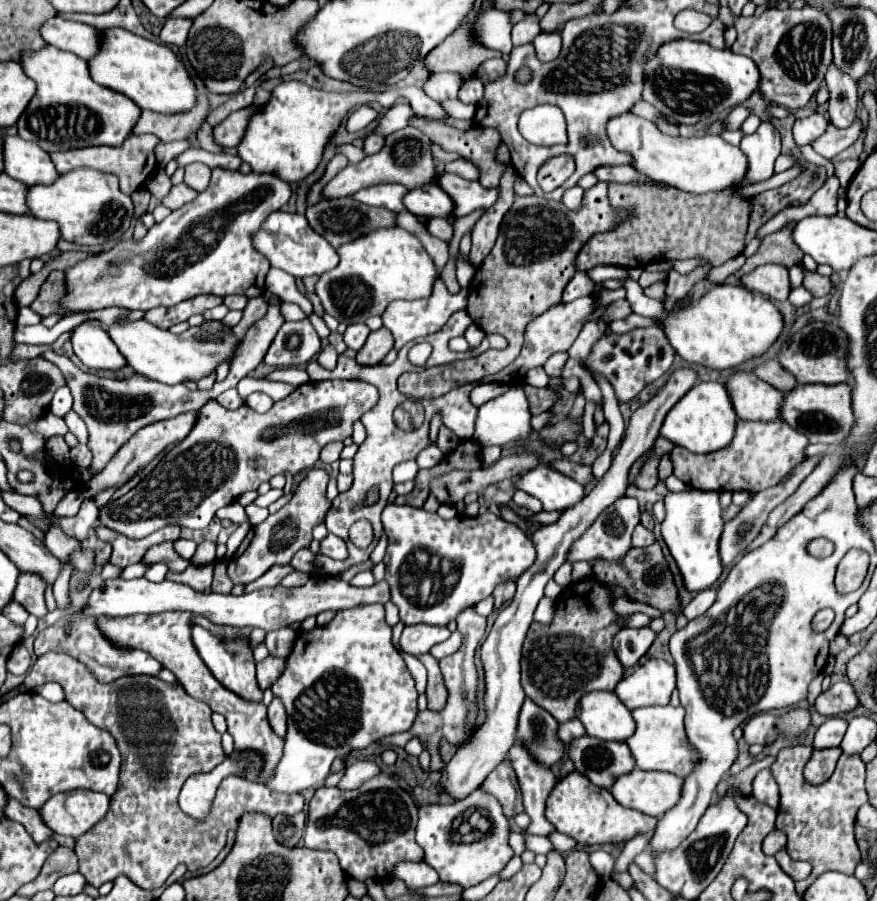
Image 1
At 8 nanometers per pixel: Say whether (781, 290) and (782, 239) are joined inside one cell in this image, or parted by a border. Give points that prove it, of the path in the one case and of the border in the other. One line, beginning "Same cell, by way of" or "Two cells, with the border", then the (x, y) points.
Two cells, with the border (738, 280), (761, 265), (777, 264), (786, 267), (788, 270)

